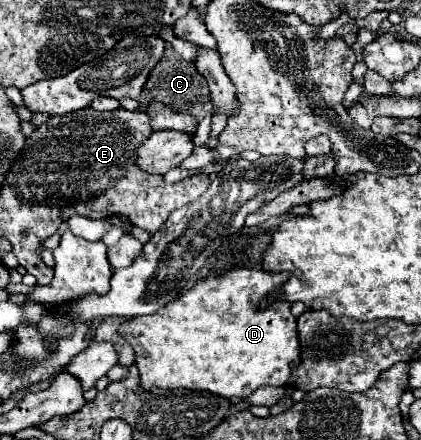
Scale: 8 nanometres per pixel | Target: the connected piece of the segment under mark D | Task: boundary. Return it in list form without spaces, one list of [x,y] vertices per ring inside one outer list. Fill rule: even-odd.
[[[236,267],[236,269],[220,269],[220,273],[212,273],[212,275],[208,275],[206,279],[202,279],[202,281],[198,281],[192,289],[188,289],[180,299],[174,299],[174,301],[170,301],[168,305],[164,305],[164,309],[158,309],[156,313],[152,313],[152,315],[148,315],[148,317],[130,317],[130,319],[126,319],[120,327],[118,327],[118,331],[120,331],[120,335],[132,345],[132,349],[134,349],[134,361],[136,361],[136,367],[138,367],[138,371],[140,371],[140,387],[142,389],[154,389],[154,387],[158,387],[158,389],[180,389],[180,387],[184,387],[184,389],[200,389],[200,391],[210,391],[210,393],[216,393],[216,395],[220,395],[220,397],[240,397],[240,399],[244,399],[244,397],[248,397],[248,395],[252,395],[258,387],[262,387],[262,385],[274,385],[274,387],[280,387],[280,385],[286,385],[288,383],[288,379],[290,379],[290,375],[292,375],[292,367],[290,367],[290,363],[296,363],[298,359],[300,359],[300,345],[298,345],[298,329],[296,329],[296,319],[294,319],[294,315],[290,313],[290,303],[286,301],[286,299],[282,299],[282,285],[284,285],[284,281],[288,279],[288,273],[268,273],[268,271],[260,271],[260,269],[246,269],[246,267]],[[264,297],[270,297],[270,299],[274,299],[272,303],[270,303],[270,307],[266,307],[266,309],[260,309],[258,305],[260,305],[260,299],[264,299]]]

